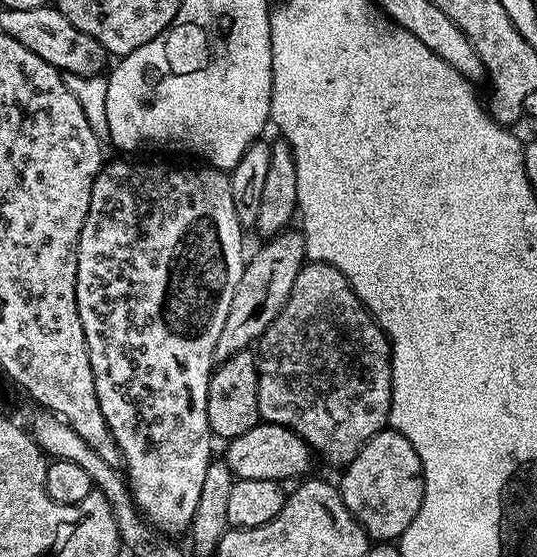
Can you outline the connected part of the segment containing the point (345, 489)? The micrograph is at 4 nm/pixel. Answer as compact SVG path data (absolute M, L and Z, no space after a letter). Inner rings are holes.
M388 426L382 428L342 472L345 473L341 476L339 491L343 502L370 541L396 541L415 522L415 514L419 514L425 497L425 475L421 473L421 459L415 446L403 434Z

